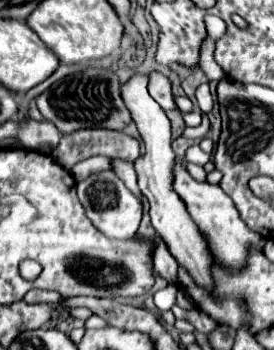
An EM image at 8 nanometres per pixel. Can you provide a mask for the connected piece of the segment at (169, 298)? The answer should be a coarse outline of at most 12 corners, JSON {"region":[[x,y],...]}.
{"region":[[166,286],[154,294],[158,310],[170,310],[178,286]]}

